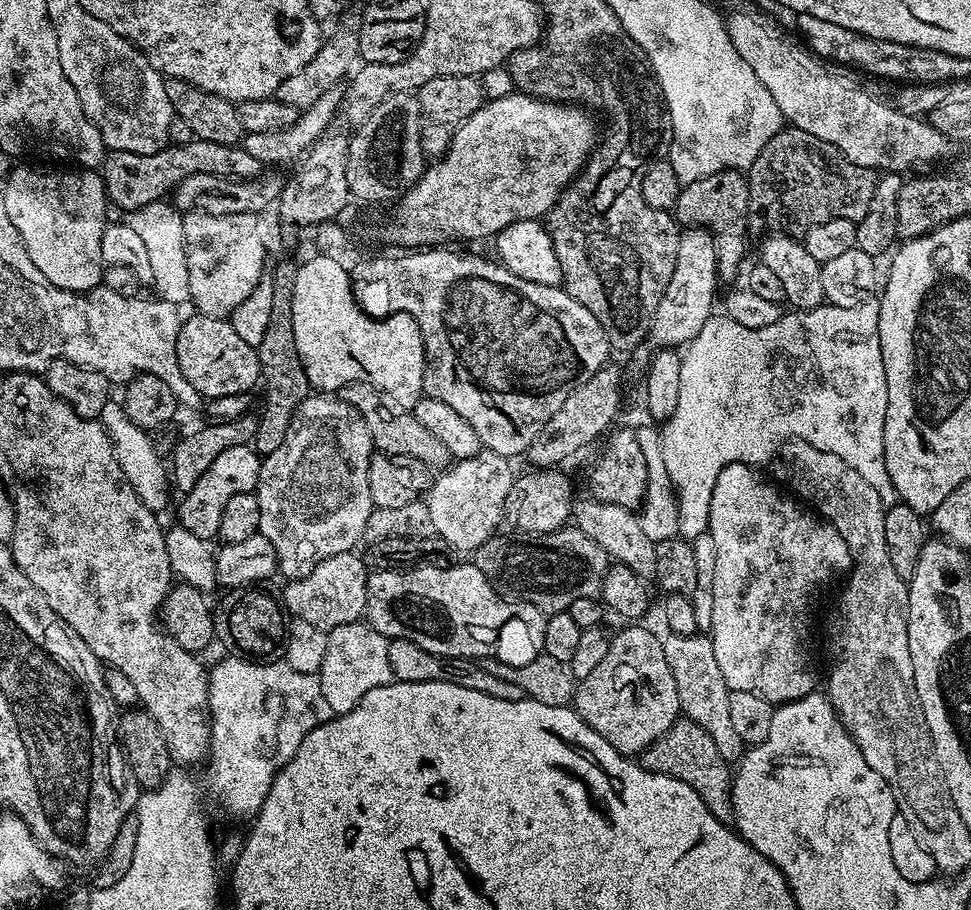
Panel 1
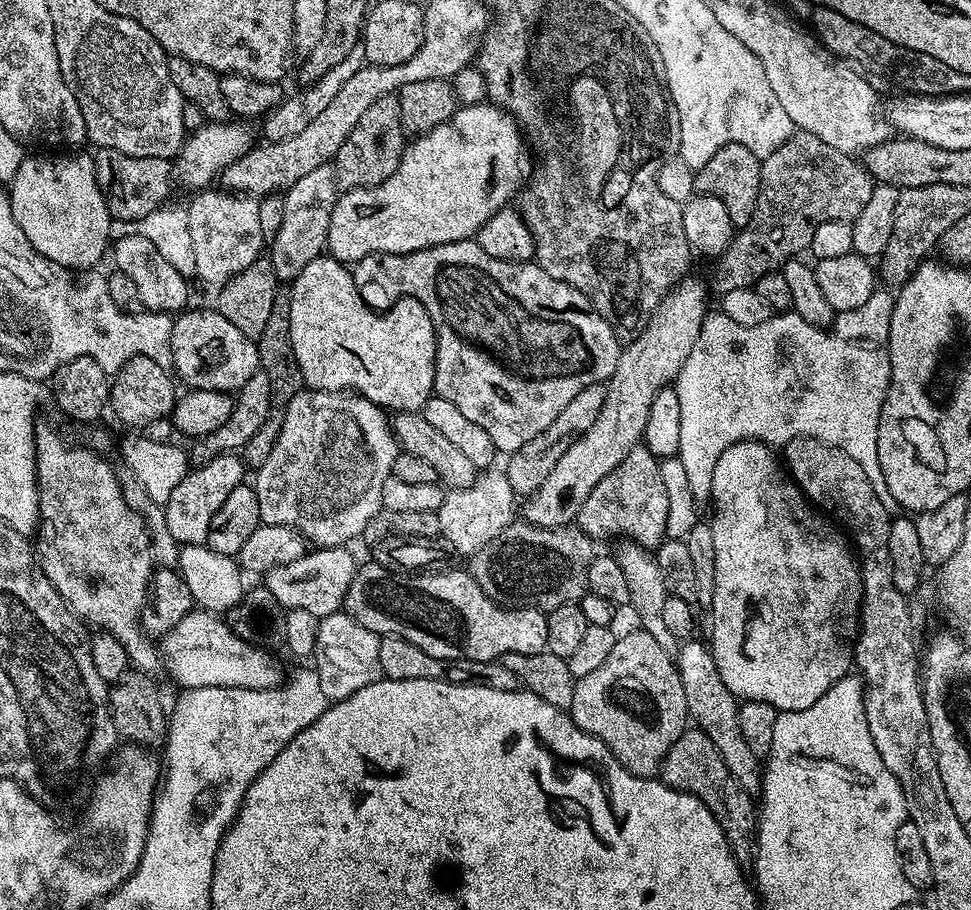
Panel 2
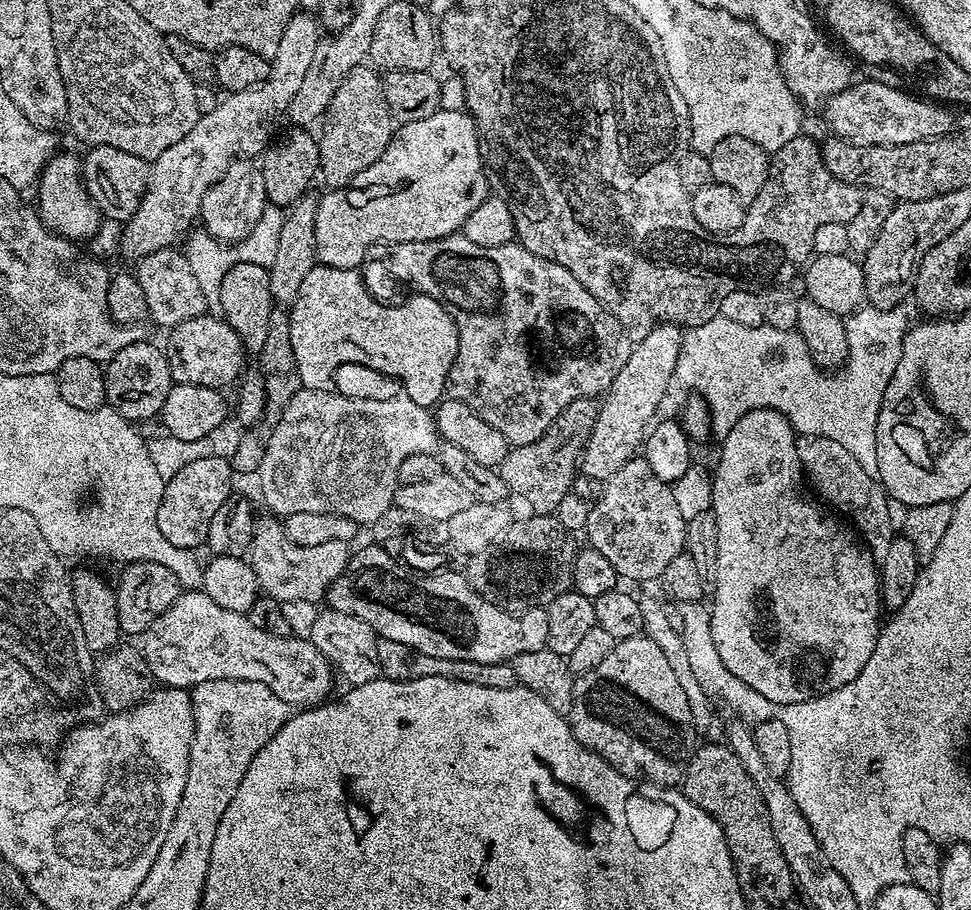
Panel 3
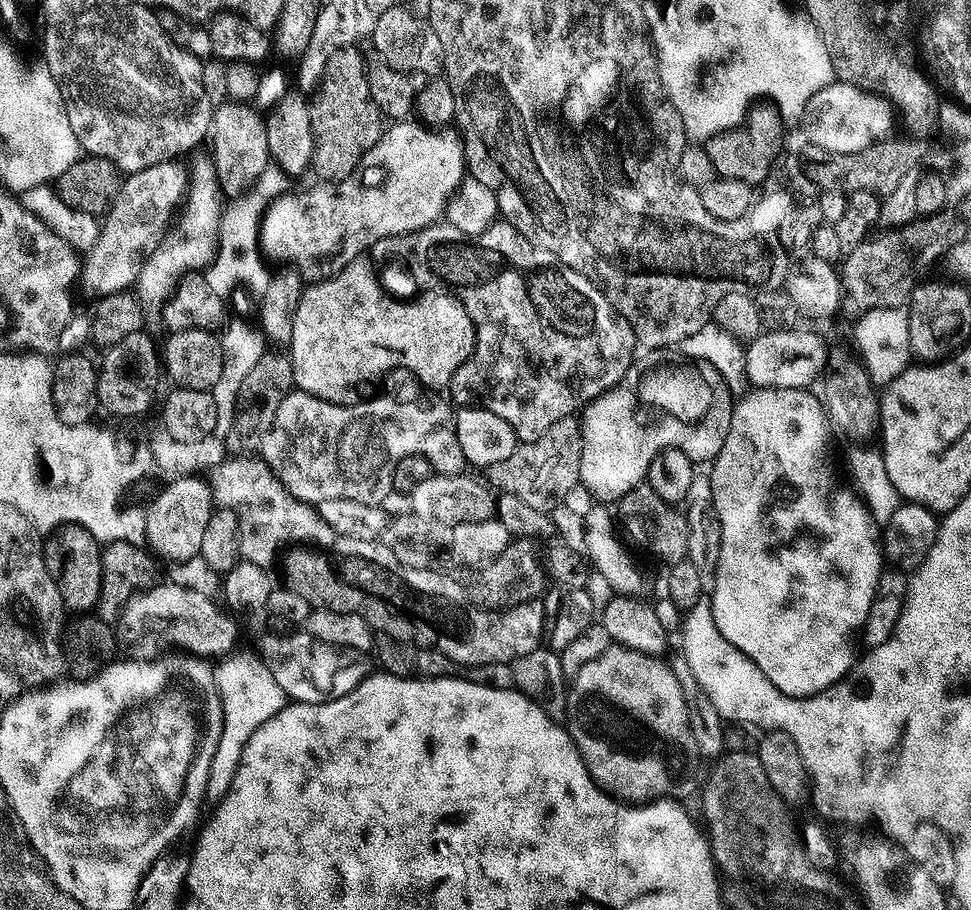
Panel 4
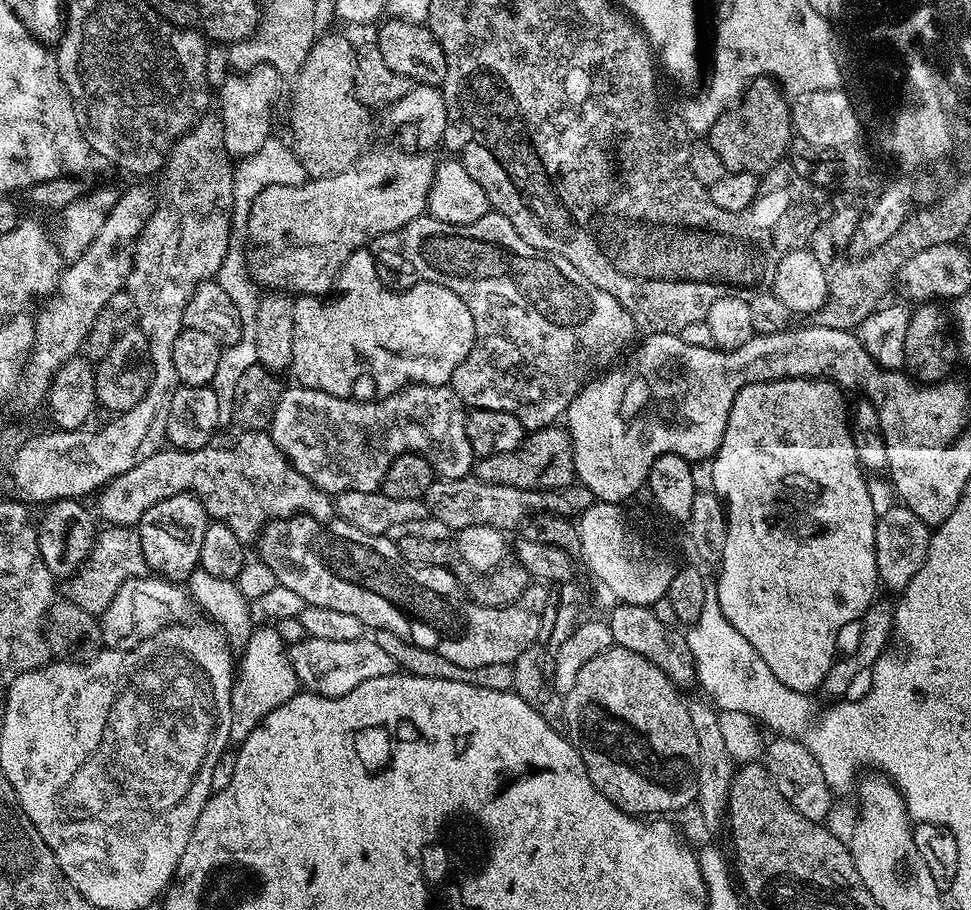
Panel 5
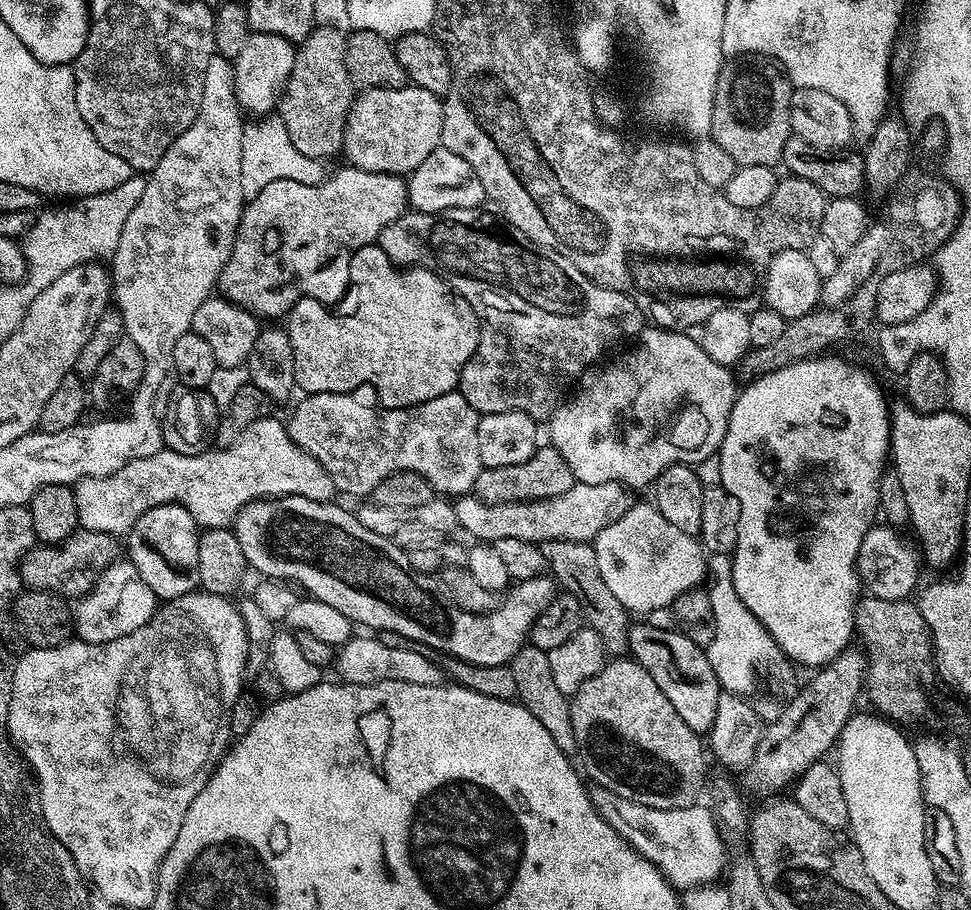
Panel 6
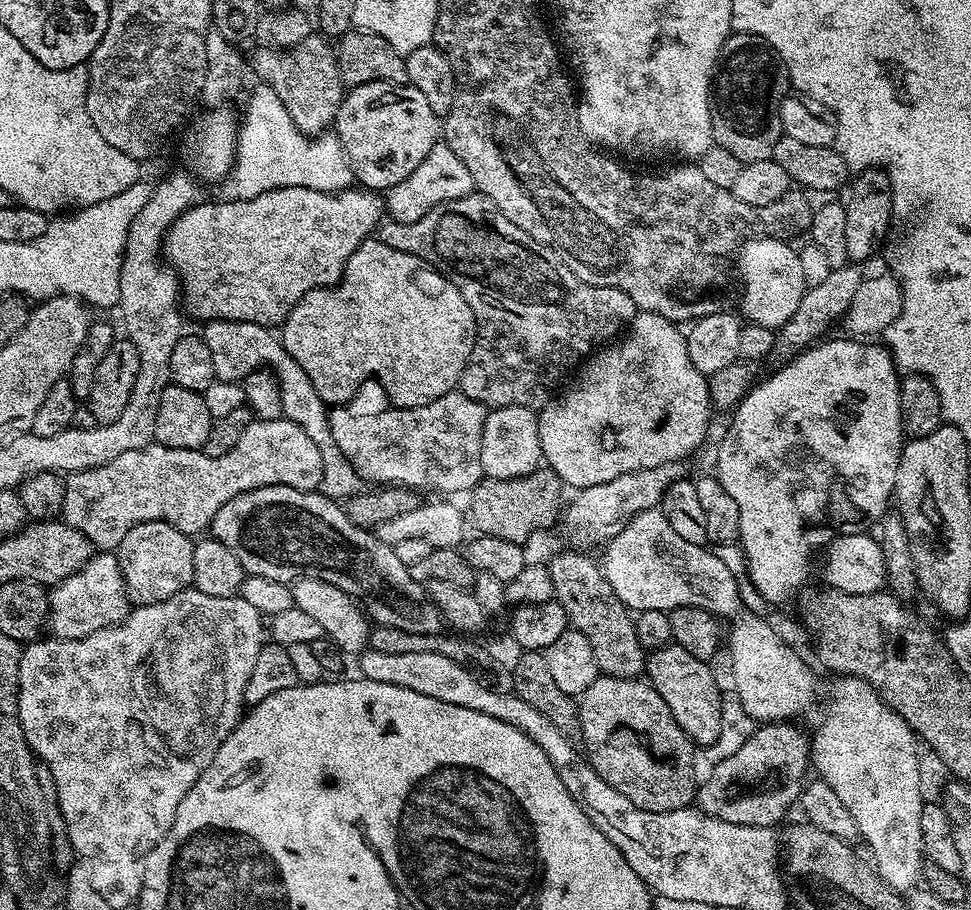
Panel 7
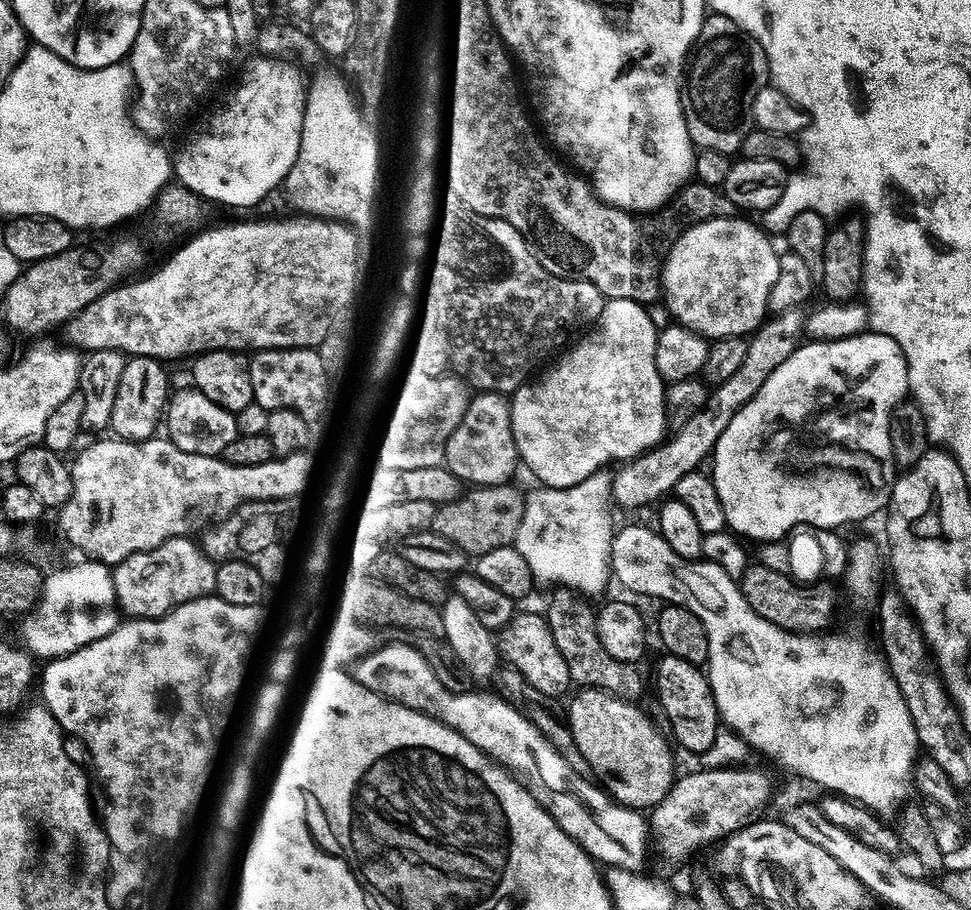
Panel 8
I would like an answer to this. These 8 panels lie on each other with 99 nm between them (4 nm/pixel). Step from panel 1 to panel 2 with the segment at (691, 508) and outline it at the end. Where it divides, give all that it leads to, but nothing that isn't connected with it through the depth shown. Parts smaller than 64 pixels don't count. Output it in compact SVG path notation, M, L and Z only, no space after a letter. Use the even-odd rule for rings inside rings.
M883 291L873 292L869 300L862 302L862 306L839 313L827 330L806 323L800 315L791 310L774 314L766 322L758 322L758 326L738 326L738 322L734 322L734 318L726 318L724 313L719 310L704 317L702 330L698 334L698 342L694 342L694 350L690 350L690 358L686 358L686 366L682 366L682 370L676 375L674 381L682 424L682 434L678 437L680 447L678 459L682 468L686 470L689 490L692 491L692 495L697 501L703 502L703 500L709 499L714 466L718 462L722 450L734 446L739 440L758 440L769 446L783 446L795 436L809 436L815 440L821 440L823 444L829 444L842 450L842 454L850 454L850 458L854 458L854 462L858 462L858 466L862 466L862 474L866 474L870 486L879 489L883 485L884 475L882 466L878 462L878 426L882 406L888 396L888 383L892 377L892 367L888 361L888 331L890 330L893 301L893 297L887 291L884 291L885 293Z

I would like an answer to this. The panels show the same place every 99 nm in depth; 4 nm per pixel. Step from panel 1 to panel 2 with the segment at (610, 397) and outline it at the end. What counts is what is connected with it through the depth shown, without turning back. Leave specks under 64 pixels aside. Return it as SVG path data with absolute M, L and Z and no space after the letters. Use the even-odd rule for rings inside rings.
M604 384L586 386L586 390L581 390L566 405L566 410L562 410L562 414L558 414L558 418L554 418L554 422L550 422L550 426L546 426L546 430L542 430L542 434L538 434L533 440L526 442L526 446L522 446L517 452L513 452L507 457L508 481L517 497L528 498L533 492L537 492L542 486L542 482L546 482L546 478L554 470L554 466L558 466L558 458L562 458L562 454L566 454L566 450L570 450L573 442L584 436L586 430L590 430L590 426L594 426L594 418L598 418L598 410L602 410L604 405L604 390Z

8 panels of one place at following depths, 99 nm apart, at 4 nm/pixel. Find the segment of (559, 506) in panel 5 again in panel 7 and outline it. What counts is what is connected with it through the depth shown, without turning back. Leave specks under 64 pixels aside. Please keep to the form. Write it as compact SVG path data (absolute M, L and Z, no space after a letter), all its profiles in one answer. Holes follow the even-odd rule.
M675 460L662 466L654 466L650 470L634 470L620 474L618 478L610 478L610 482L602 482L598 486L579 489L569 504L567 501L562 512L562 520L574 531L582 532L588 538L598 538L601 542L607 542L622 531L624 524L630 522L630 518L651 508L659 508L668 487L685 479L684 466L681 461Z

